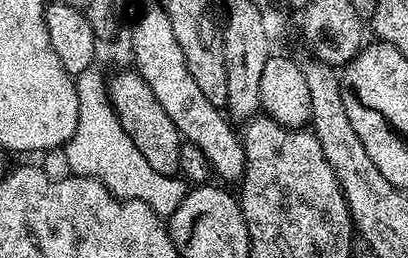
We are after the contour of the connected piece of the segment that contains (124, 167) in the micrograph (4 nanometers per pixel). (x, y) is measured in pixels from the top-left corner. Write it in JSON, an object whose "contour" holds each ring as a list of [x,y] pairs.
{"contour":[[[96,67],[88,68],[75,80],[79,94],[79,122],[75,126],[75,134],[63,148],[65,164],[69,167],[66,169],[72,175],[90,176],[103,182],[103,186],[107,186],[107,190],[120,200],[147,202],[157,216],[168,218],[175,214],[179,202],[183,202],[187,191],[186,181],[177,176],[155,174],[155,170],[151,170],[143,154],[135,150],[135,142],[131,142],[123,130],[109,101],[106,77],[101,77],[97,71]]]}

